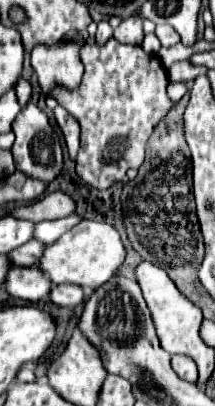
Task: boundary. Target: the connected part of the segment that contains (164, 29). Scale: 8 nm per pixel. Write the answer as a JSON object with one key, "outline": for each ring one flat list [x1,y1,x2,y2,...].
{"outline":[[156,26,156,36,160,38,162,46,172,46,172,44,180,42,178,32,172,26]]}

